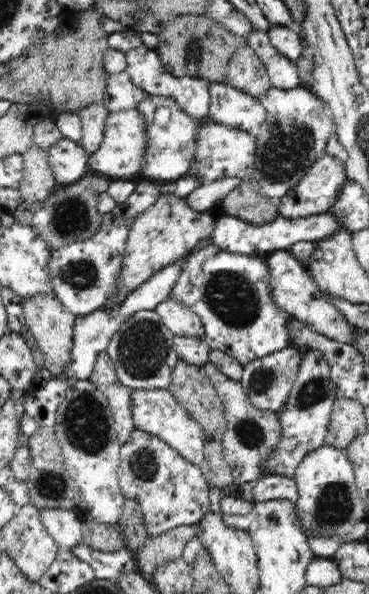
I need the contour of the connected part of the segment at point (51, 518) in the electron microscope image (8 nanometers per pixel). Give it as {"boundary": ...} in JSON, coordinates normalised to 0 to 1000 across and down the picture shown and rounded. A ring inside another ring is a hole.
{"boundary":[[[138,855],[117,859],[111,872],[127,897],[157,919],[195,924],[222,914],[228,870],[217,865],[192,857]]]}

